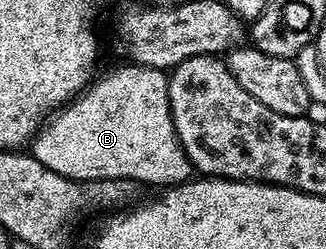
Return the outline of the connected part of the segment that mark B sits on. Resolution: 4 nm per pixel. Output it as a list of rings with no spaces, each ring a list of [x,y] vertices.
[[[127,65],[120,66],[109,74],[101,73],[83,93],[73,98],[54,117],[45,121],[30,144],[30,152],[39,163],[58,175],[77,182],[127,178],[137,184],[149,182],[152,186],[167,188],[178,186],[193,177],[192,165],[174,128],[165,71],[155,70],[152,66]]]

